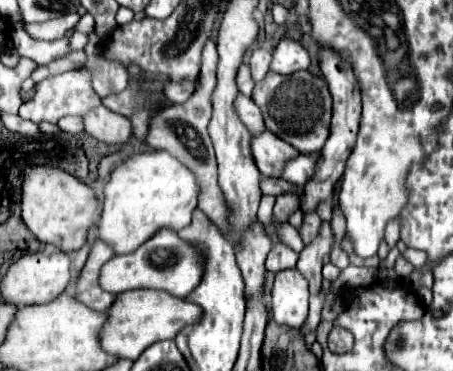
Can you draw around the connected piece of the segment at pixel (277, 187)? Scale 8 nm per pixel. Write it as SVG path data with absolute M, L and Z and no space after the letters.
M261 178L261 190L271 196L279 196L279 194L295 194L301 202L303 198L303 186L297 186L297 184L291 184L287 180L281 180L281 178Z

